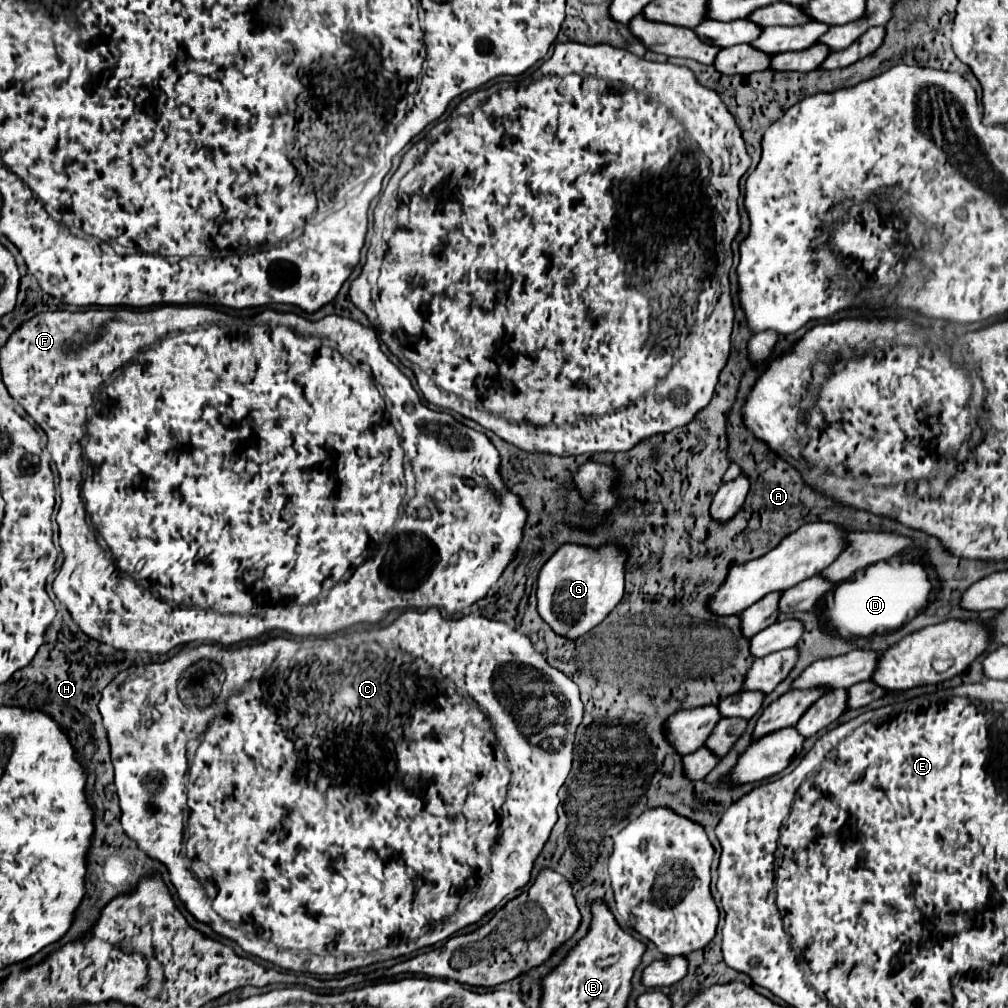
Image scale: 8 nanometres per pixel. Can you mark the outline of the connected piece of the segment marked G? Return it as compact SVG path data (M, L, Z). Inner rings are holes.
M564 544L542 566L538 576L538 614L558 634L578 640L600 624L624 594L624 562L626 554L616 544L600 550Z

